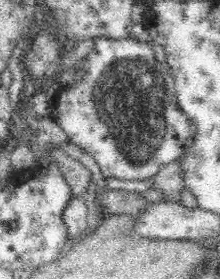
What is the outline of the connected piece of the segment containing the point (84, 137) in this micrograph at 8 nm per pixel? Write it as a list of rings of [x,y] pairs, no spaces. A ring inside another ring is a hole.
[[[134,35],[124,39],[99,37],[83,59],[82,71],[83,76],[77,69],[77,83],[62,89],[50,104],[51,118],[63,128],[68,141],[79,145],[95,159],[105,178],[149,180],[161,167],[179,160],[189,151],[197,128],[179,108],[170,65],[159,62],[147,42],[141,43]]]

